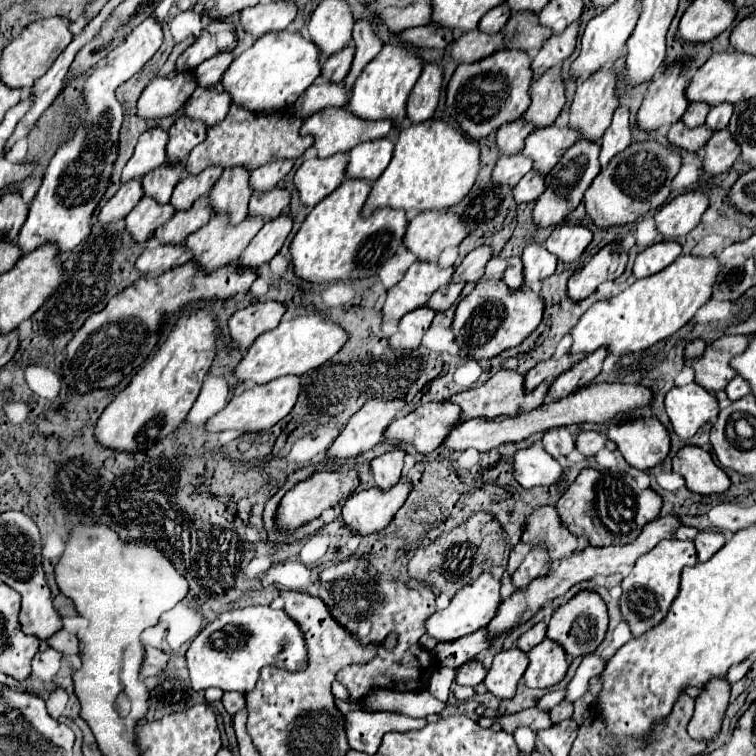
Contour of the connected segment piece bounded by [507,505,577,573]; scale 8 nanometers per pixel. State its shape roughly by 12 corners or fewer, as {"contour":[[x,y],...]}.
{"contour":[[555,507],[533,509],[507,573],[517,569],[533,545],[549,545],[553,561],[577,549],[577,537]]}

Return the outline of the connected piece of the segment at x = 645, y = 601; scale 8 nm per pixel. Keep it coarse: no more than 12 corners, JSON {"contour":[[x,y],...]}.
{"contour":[[661,541],[621,581],[633,637],[667,617],[693,541]]}

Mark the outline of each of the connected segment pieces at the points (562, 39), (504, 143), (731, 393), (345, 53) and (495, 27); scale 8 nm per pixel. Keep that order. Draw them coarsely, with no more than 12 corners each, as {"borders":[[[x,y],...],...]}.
{"borders":[[[579,19],[551,35],[533,59],[535,75],[575,49]],[[515,119],[497,131],[503,155],[521,153],[533,123]],[[741,377],[727,383],[729,401],[737,401],[749,393],[749,385]],[[349,41],[323,63],[321,77],[341,83],[351,69],[355,45]],[[507,3],[493,7],[479,21],[485,33],[497,33],[511,15]]]}

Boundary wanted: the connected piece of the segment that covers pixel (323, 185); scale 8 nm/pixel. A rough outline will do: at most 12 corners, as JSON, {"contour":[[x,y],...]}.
{"contour":[[347,153],[301,163],[295,187],[315,207],[345,181]]}

